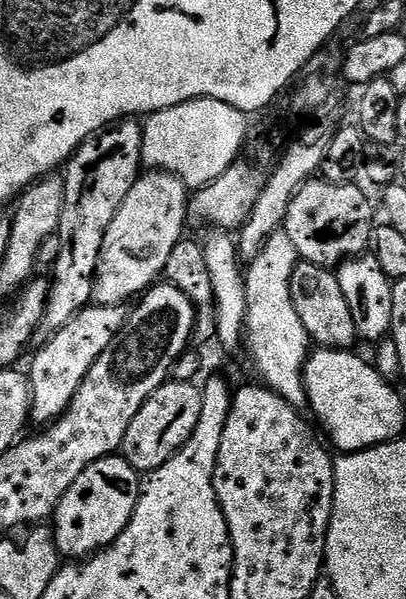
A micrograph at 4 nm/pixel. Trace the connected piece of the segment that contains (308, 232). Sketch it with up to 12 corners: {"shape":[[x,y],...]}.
{"shape":[[314,176],[283,229],[300,261],[336,268],[370,249],[373,202]]}

